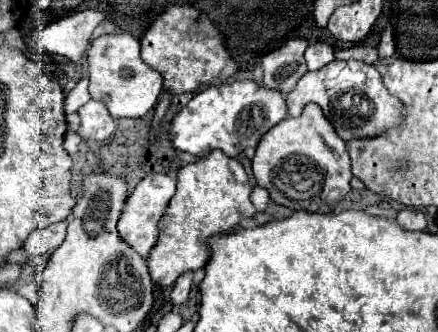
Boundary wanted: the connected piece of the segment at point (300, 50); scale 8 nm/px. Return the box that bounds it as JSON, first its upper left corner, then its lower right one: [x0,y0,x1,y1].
[262,38,308,94]

